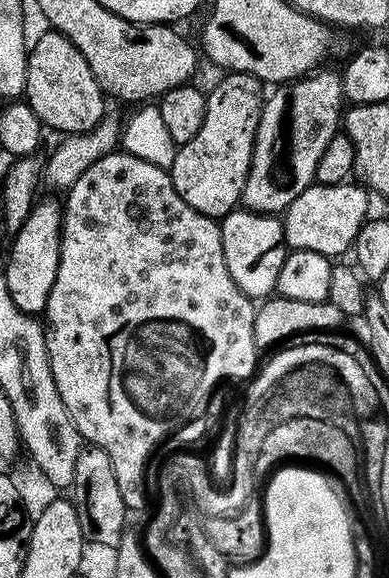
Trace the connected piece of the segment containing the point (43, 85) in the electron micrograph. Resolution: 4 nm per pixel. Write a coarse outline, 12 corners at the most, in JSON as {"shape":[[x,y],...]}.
{"shape":[[66,35],[27,55],[26,104],[48,130],[87,133],[105,90]]}

